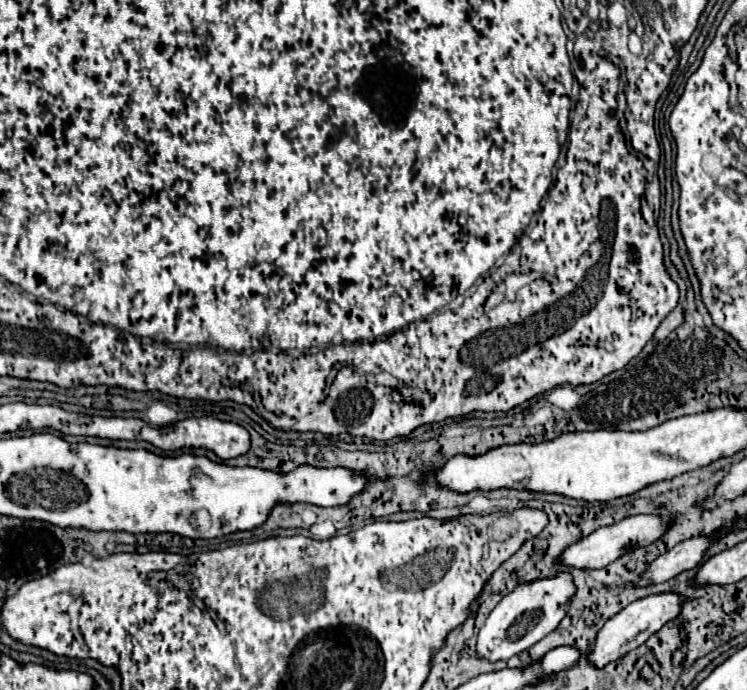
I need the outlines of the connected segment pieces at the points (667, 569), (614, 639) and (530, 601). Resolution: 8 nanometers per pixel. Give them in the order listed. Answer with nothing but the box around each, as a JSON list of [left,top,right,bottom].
[[635,536,711,586],[585,594,681,668],[475,572,575,662]]

